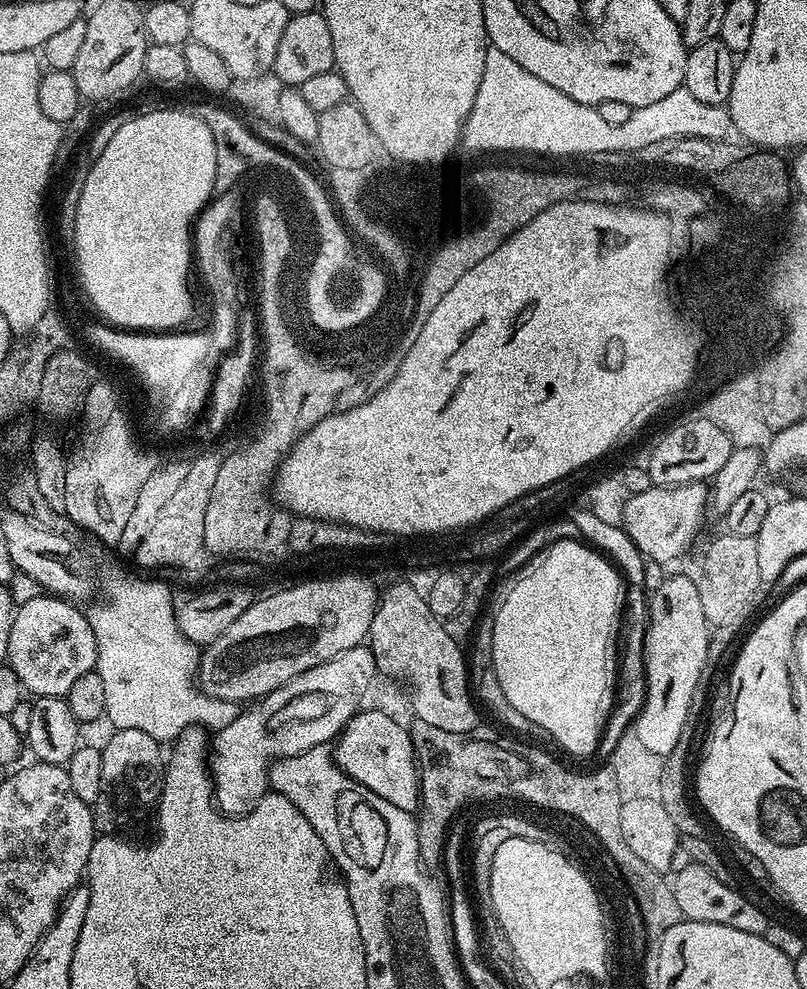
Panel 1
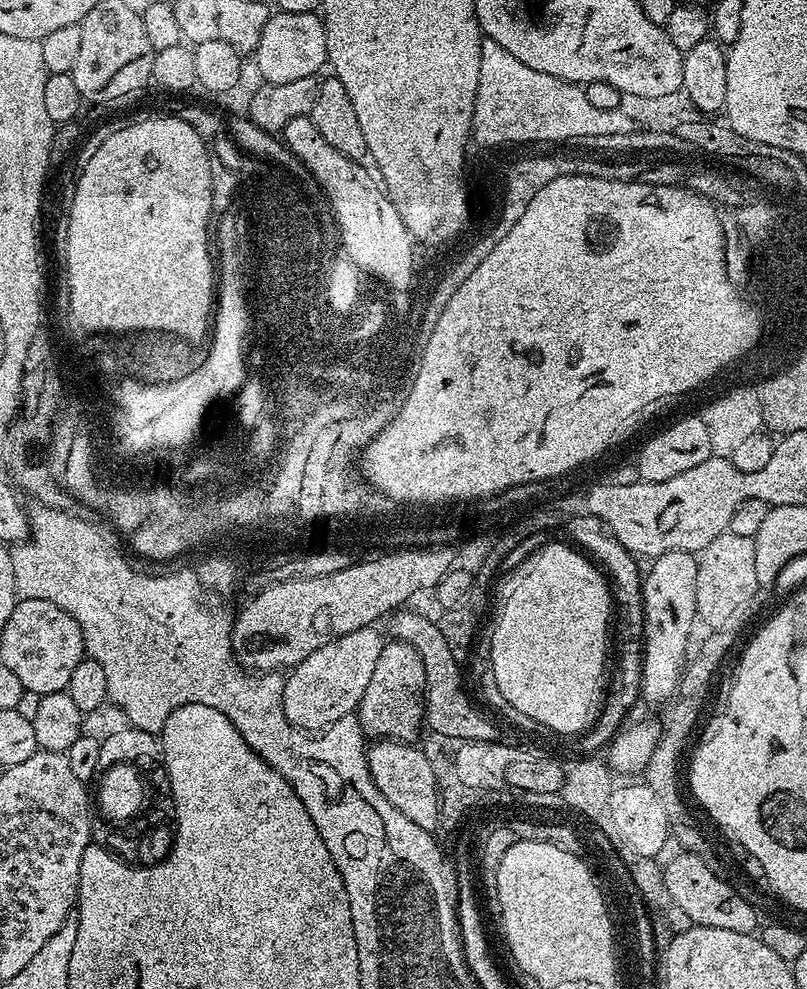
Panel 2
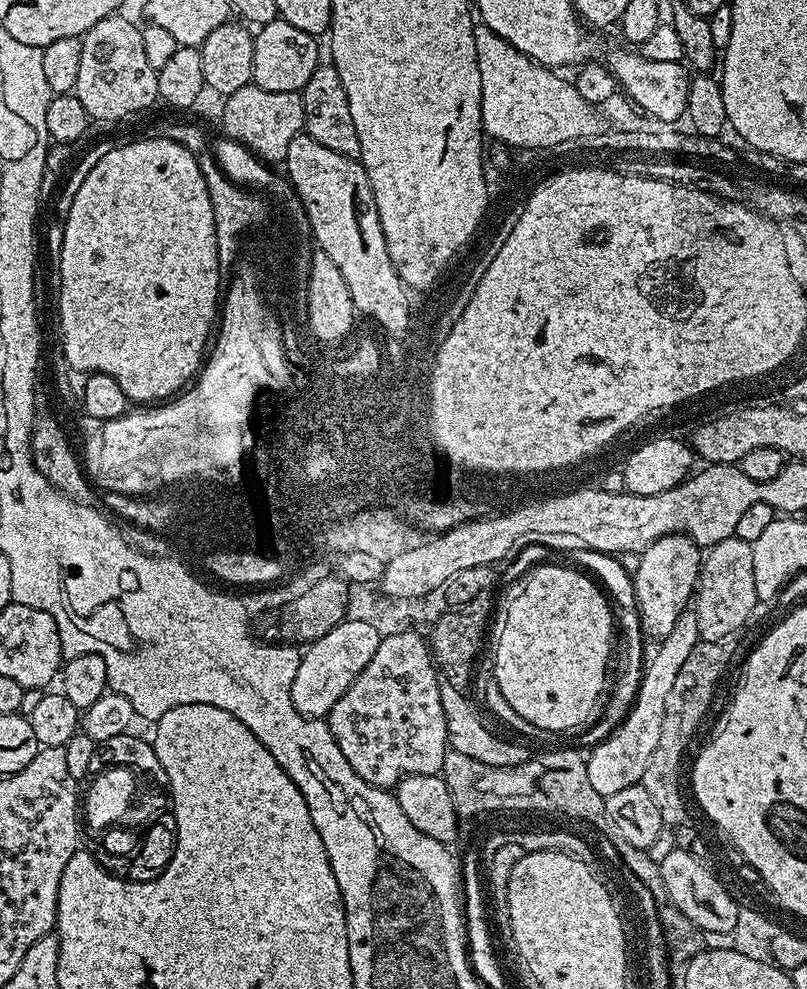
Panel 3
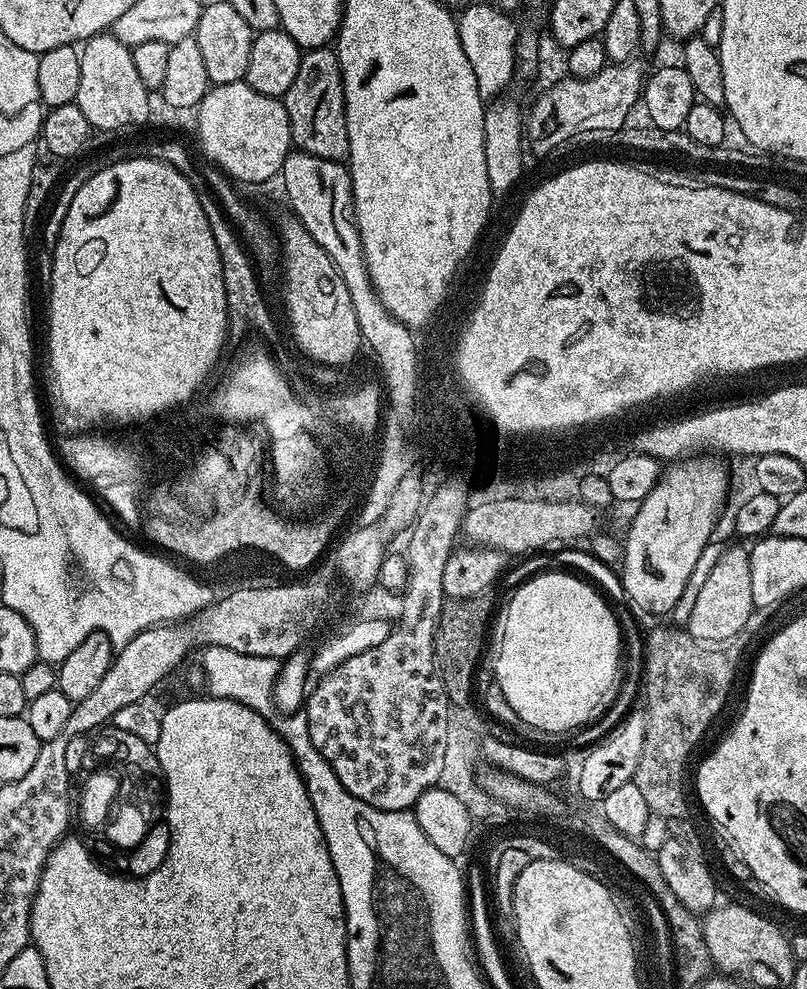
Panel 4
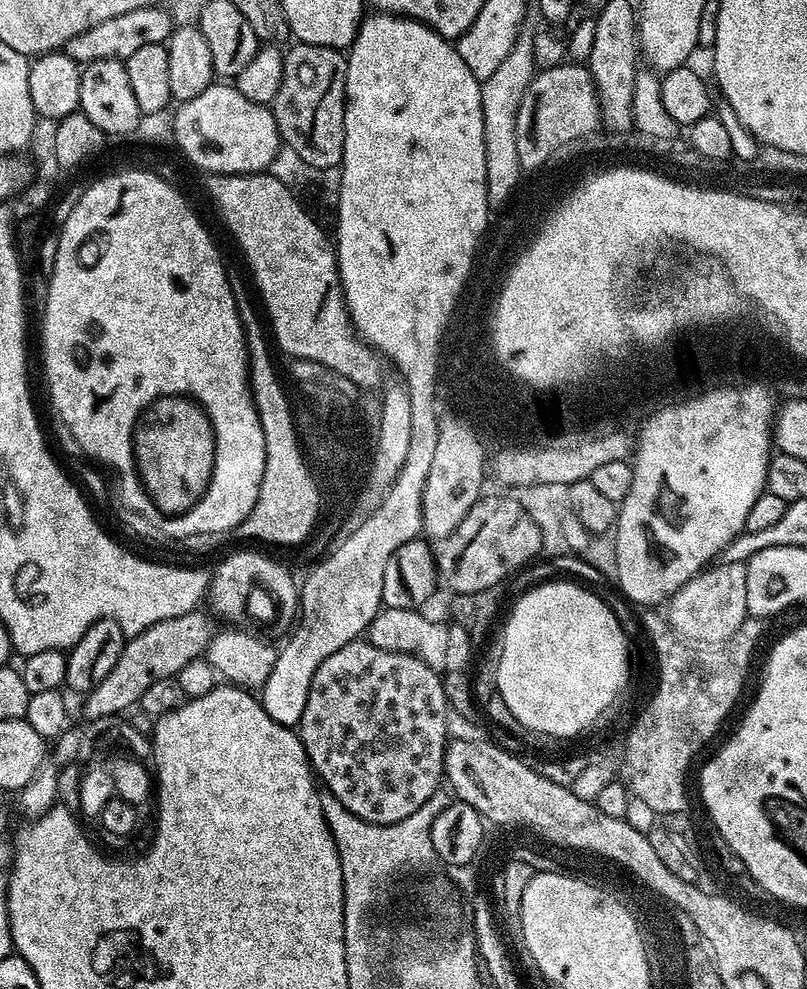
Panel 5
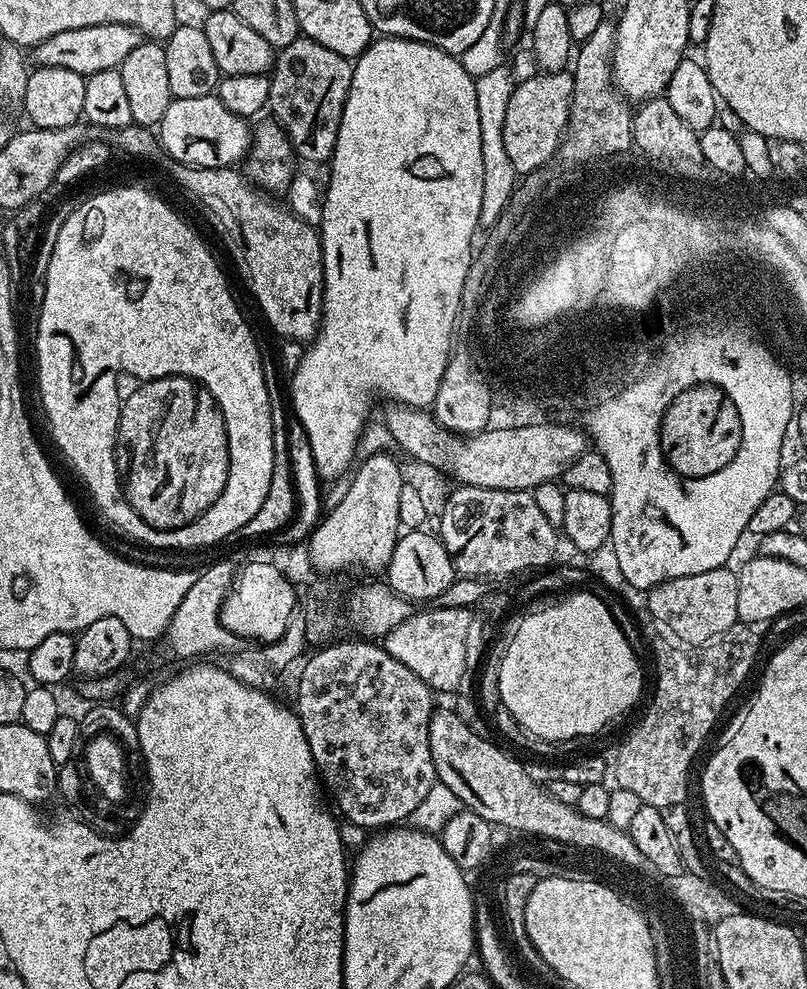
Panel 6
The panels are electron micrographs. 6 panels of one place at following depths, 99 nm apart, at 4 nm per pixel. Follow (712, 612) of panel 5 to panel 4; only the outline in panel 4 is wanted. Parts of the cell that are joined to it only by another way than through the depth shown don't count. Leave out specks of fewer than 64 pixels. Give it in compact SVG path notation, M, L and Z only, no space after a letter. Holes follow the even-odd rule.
M728 546L695 601L694 610L686 623L686 631L696 640L729 640L734 638L734 634L744 631L746 622L755 608L754 589L750 586L750 551L747 547Z

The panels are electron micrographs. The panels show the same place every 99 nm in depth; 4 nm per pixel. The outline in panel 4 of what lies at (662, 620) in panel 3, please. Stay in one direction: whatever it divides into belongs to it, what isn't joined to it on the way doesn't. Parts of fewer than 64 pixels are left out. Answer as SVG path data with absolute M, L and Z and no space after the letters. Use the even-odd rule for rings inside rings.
M688 458L683 462L677 463L675 466L663 473L660 477L660 481L654 486L654 490L650 490L650 494L646 494L646 498L640 501L638 507L635 509L636 512L632 516L632 525L628 528L628 537L623 537L623 544L625 548L625 560L622 567L622 579L624 582L624 590L627 599L633 600L638 607L644 612L653 612L654 615L660 616L663 614L671 613L671 610L678 598L682 595L682 590L686 587L686 580L693 573L694 566L697 565L698 558L702 555L702 550L707 546L708 542L713 539L714 534L712 531L716 528L716 519L720 516L720 511L724 508L724 499L728 496L728 480L724 477L724 472L720 469L720 464L716 458Z

